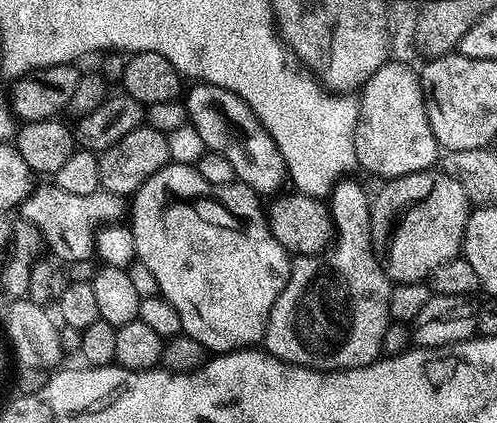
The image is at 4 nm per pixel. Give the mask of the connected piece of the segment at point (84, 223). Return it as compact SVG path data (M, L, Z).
M55 185L49 187L34 186L26 199L22 199L19 204L20 218L26 219L30 225L41 234L44 246L50 247L54 251L52 254L56 256L62 264L71 261L83 261L84 259L93 259L95 255L95 230L99 224L116 222L121 214L124 216L127 211L127 203L122 196L112 195L106 191L96 191L95 193L87 193L87 197L79 197L75 193L66 193L63 189L59 189Z

